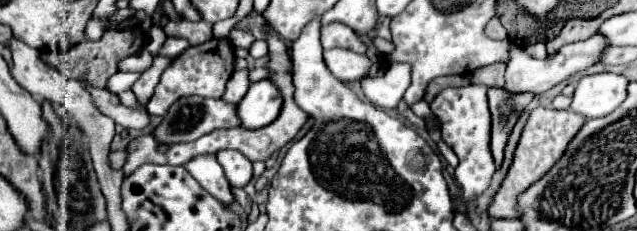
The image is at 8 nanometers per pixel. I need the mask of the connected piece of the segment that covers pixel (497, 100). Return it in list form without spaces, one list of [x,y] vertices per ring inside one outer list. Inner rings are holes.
[[[489,89],[489,103],[491,103],[491,153],[497,165],[501,165],[503,149],[507,143],[507,137],[511,133],[511,127],[515,125],[519,113],[523,107],[529,105],[533,99],[531,93],[523,95],[511,95],[503,89]]]

